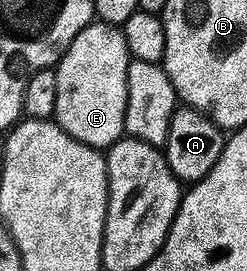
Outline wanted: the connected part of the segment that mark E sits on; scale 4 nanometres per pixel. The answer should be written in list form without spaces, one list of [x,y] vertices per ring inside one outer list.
[[[93,21],[80,30],[54,68],[58,81],[54,119],[66,134],[97,149],[119,141],[125,134],[129,62],[130,52],[119,26]]]

